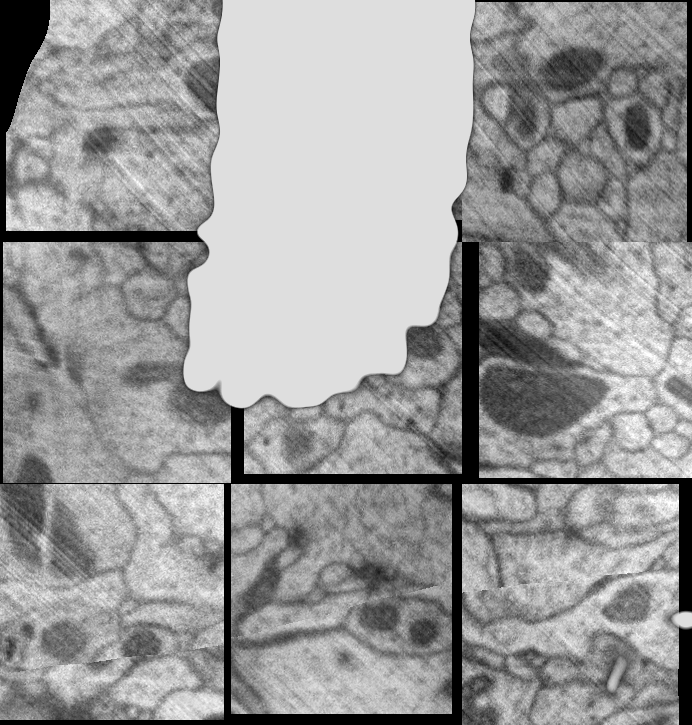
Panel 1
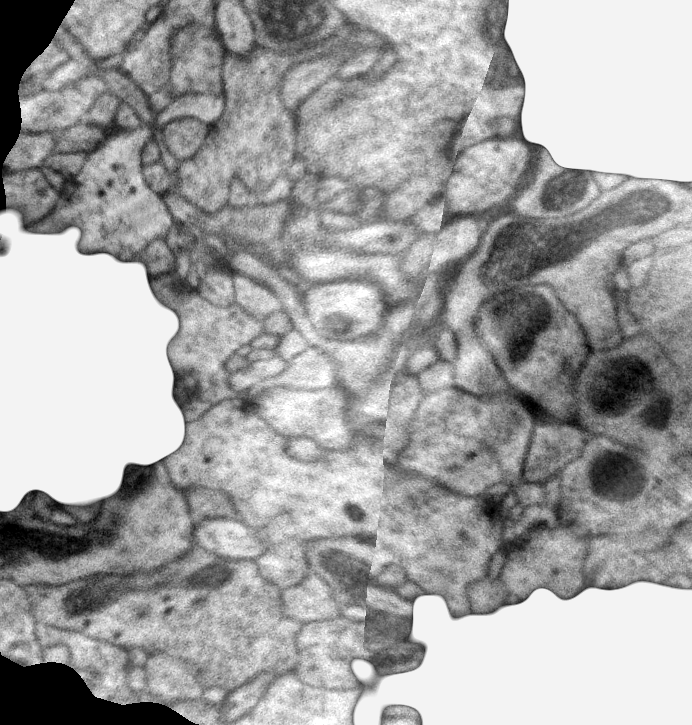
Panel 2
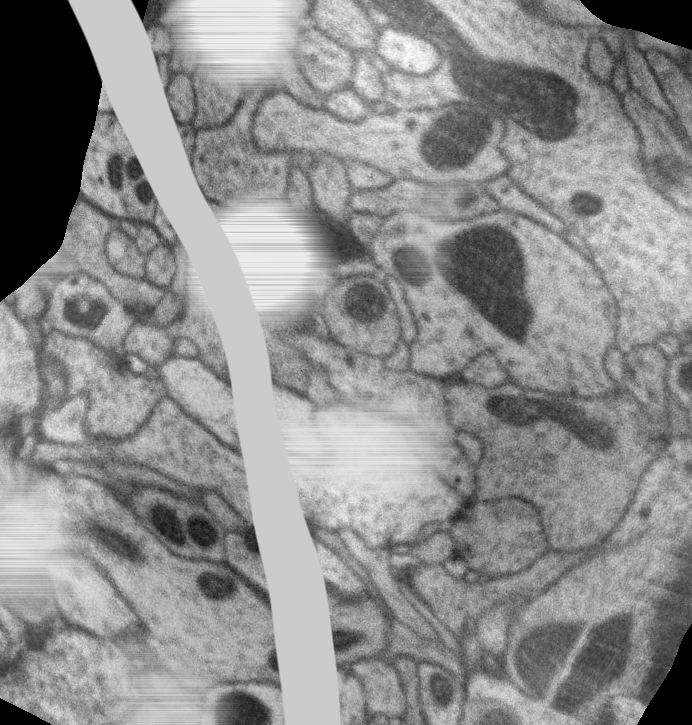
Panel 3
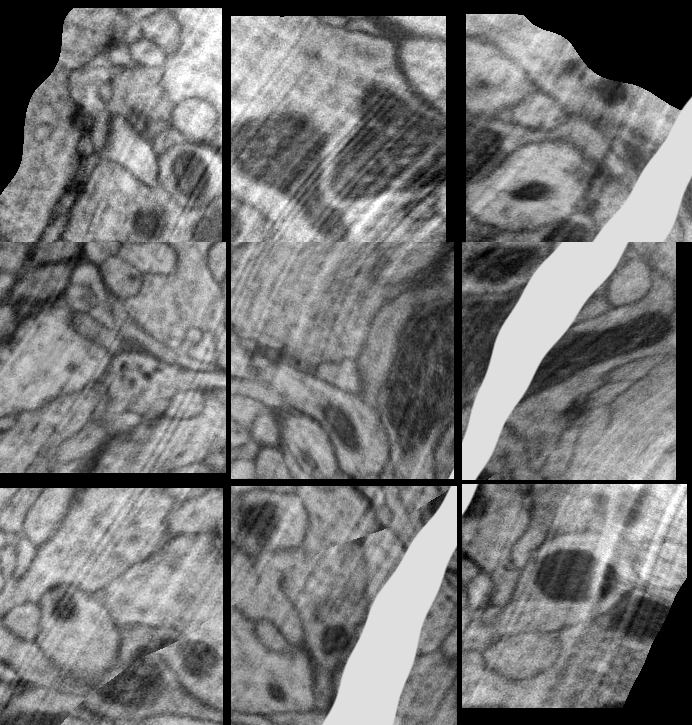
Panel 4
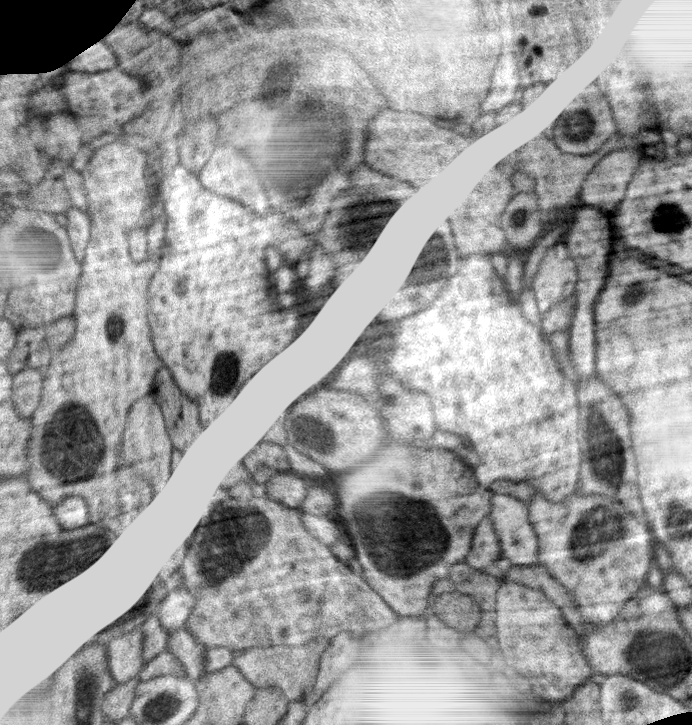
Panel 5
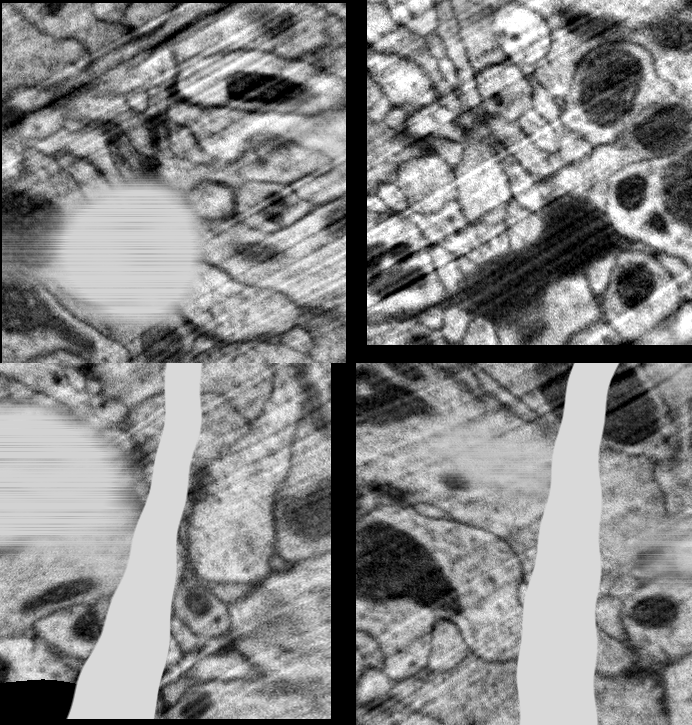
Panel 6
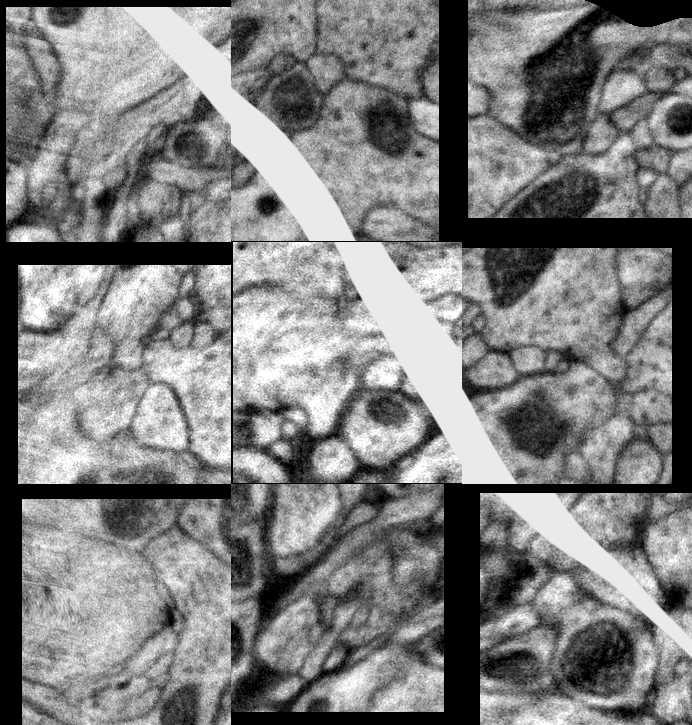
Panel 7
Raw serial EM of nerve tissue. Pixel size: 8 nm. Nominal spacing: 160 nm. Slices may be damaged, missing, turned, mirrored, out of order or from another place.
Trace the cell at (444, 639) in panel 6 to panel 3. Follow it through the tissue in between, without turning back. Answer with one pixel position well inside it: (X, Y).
(485, 372)

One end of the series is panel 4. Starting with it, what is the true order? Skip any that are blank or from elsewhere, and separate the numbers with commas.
4, 2, 7, 5, 1, 3, 6

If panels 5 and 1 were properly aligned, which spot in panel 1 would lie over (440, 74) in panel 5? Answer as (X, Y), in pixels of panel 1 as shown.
(92, 515)

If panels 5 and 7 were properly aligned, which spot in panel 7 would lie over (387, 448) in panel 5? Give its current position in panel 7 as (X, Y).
(416, 463)

